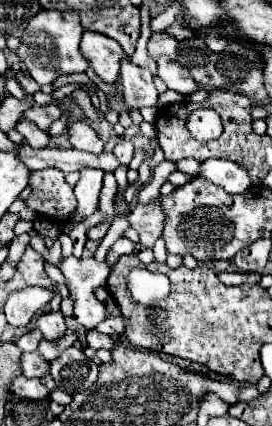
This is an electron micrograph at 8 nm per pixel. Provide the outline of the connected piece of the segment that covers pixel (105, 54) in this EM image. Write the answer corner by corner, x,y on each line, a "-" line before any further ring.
85,31
81,39
81,51
89,59
91,69
105,81
115,83
119,77
119,63
125,57
121,45
107,35

